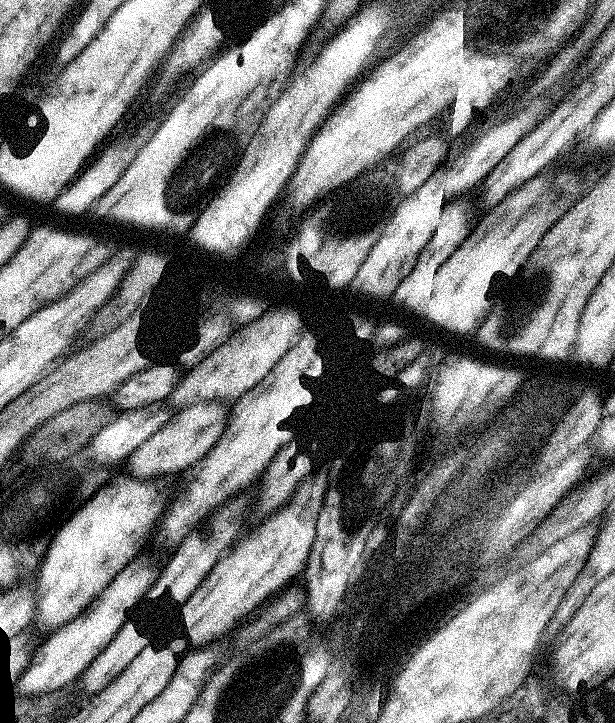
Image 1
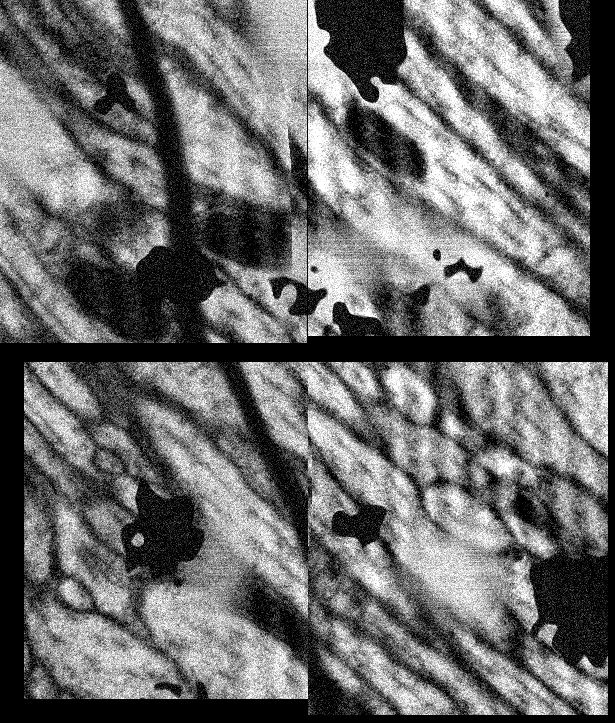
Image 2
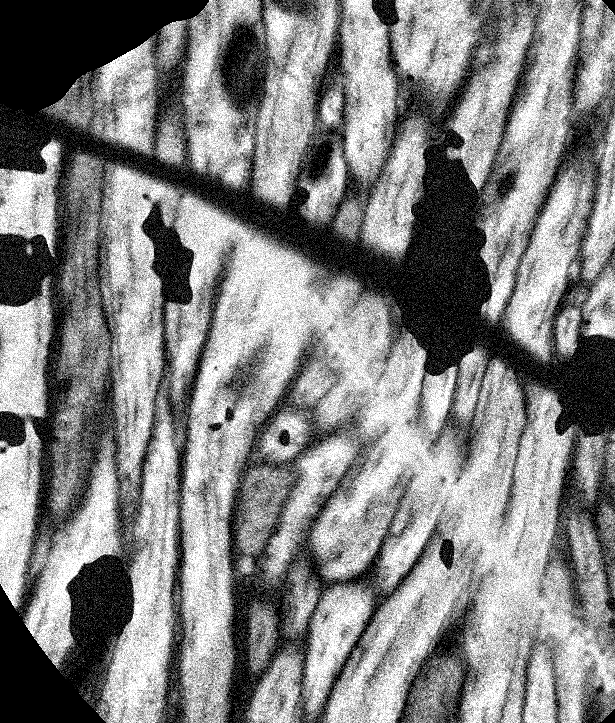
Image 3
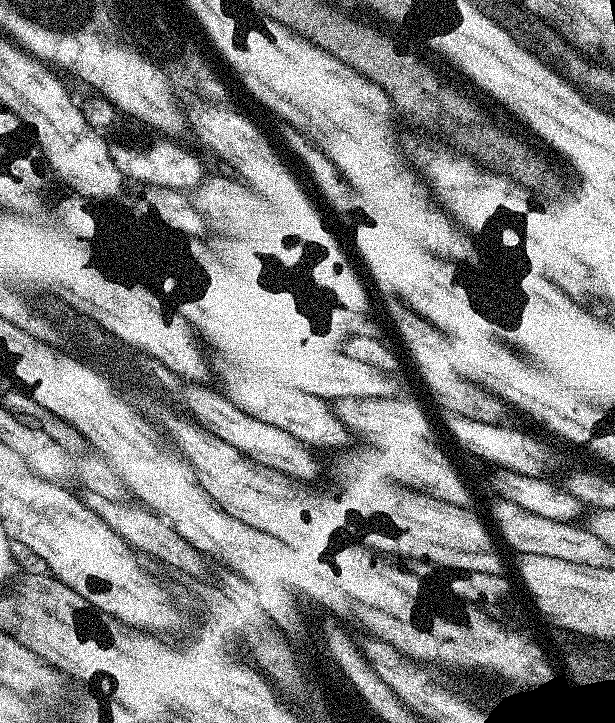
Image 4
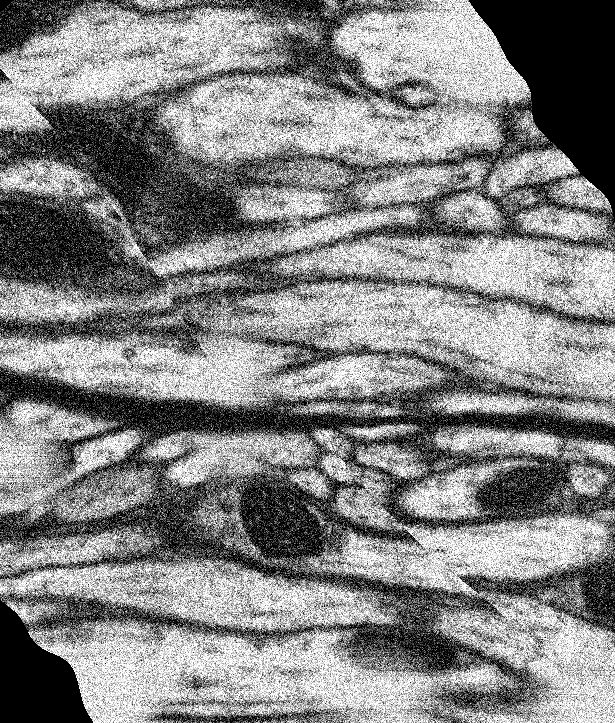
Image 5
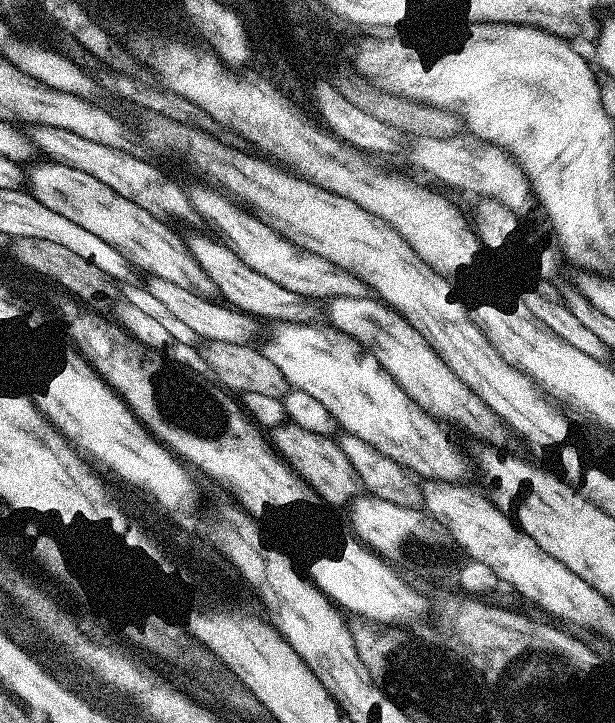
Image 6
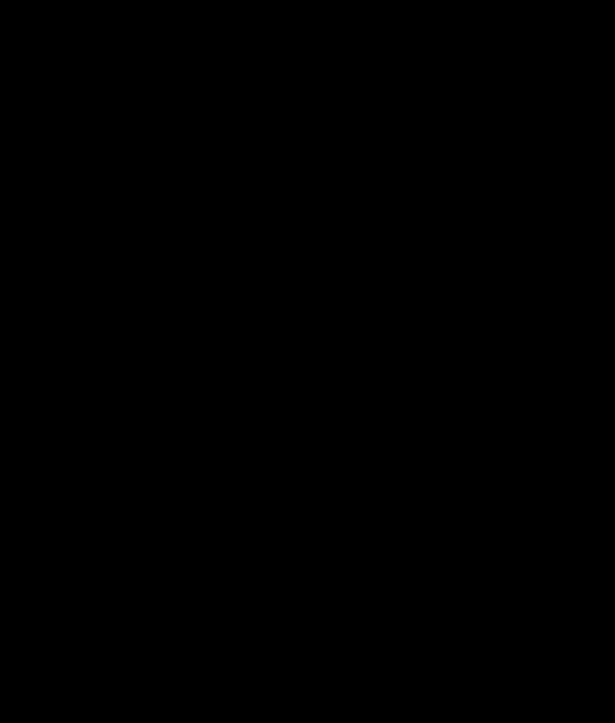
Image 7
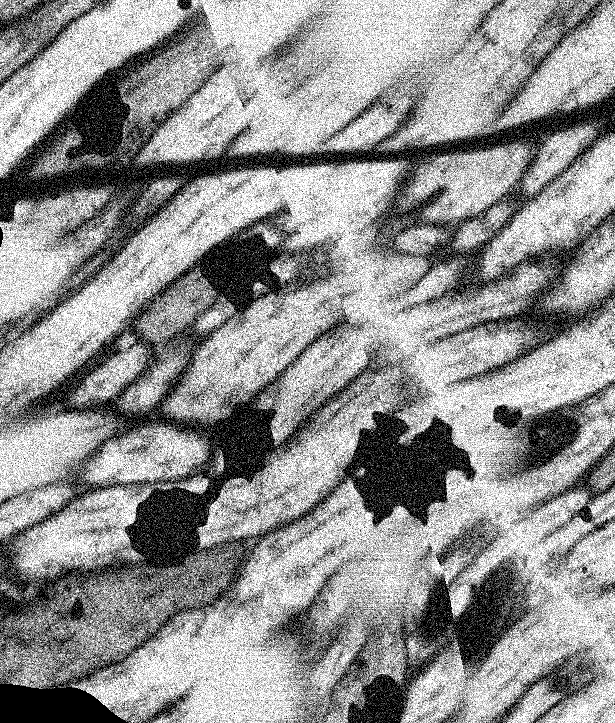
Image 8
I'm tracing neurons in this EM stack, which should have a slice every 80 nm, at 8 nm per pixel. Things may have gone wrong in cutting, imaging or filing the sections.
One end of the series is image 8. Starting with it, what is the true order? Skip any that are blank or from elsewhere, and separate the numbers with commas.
8, 3, 4, 6, 5, 1, 2

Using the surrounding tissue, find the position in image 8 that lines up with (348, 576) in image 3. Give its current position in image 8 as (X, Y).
(169, 430)

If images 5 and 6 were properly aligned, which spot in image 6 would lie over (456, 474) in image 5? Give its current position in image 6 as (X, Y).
(388, 502)

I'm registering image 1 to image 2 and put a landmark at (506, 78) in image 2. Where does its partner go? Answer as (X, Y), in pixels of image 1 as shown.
(85, 111)

